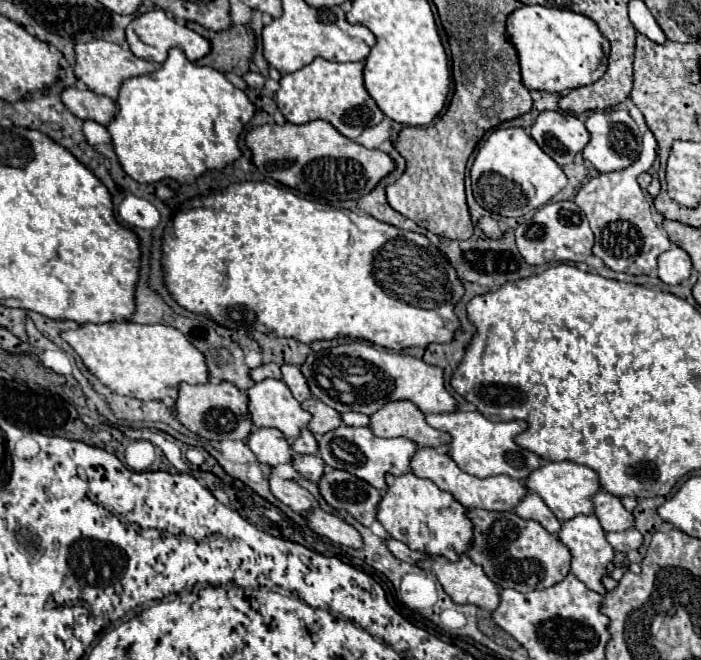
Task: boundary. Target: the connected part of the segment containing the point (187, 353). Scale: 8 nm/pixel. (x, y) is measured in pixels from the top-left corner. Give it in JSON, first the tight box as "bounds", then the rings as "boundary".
{"bounds":[64,322,208,400],"boundary":[[[108,322],[108,324],[82,324],[76,330],[66,330],[64,340],[80,354],[86,368],[100,378],[110,390],[138,400],[176,398],[182,382],[206,384],[208,366],[204,354],[186,336],[162,324],[136,324],[136,322]]]}

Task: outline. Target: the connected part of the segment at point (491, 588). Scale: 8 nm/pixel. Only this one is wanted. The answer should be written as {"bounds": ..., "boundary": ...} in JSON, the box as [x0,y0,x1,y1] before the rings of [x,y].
{"bounds":[418,554,500,612],"boundary":[[[462,554],[458,562],[446,562],[442,556],[432,556],[432,560],[418,562],[420,568],[432,568],[444,592],[456,604],[474,604],[494,612],[500,604],[500,586],[494,584],[482,570],[474,564],[470,556]]]}

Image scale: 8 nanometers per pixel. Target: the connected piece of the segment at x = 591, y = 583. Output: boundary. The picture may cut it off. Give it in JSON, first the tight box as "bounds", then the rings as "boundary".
{"bounds":[558,514,614,595],"boundary":[[[594,514],[592,516],[576,516],[576,518],[562,524],[558,538],[572,552],[572,570],[570,572],[576,578],[580,578],[590,590],[596,590],[602,595],[607,594],[608,591],[602,584],[602,576],[606,574],[606,564],[612,562],[612,558],[614,558],[614,550],[612,550],[610,542],[606,540],[606,532],[604,532],[600,520]]]}

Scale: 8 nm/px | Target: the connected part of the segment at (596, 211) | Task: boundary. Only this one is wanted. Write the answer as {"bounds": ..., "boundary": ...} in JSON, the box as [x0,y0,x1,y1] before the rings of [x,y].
{"bounds":[574,128,672,276],"boundary":[[[646,128],[642,154],[632,166],[618,170],[618,172],[598,174],[598,176],[590,178],[576,194],[574,202],[586,214],[590,228],[596,236],[596,244],[594,244],[592,252],[614,272],[628,272],[634,276],[650,274],[650,270],[654,270],[658,266],[658,256],[672,246],[666,232],[662,228],[658,228],[656,222],[652,220],[650,204],[646,202],[646,196],[636,182],[636,176],[640,172],[648,172],[650,166],[654,164],[656,146],[658,146],[658,142],[656,142],[652,130]]]}

